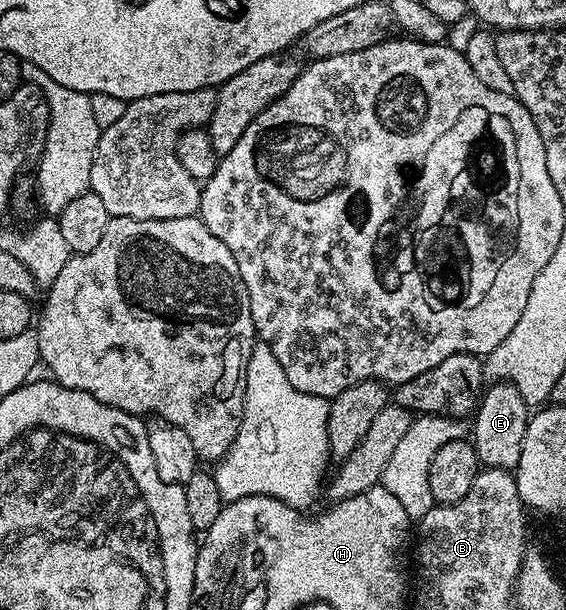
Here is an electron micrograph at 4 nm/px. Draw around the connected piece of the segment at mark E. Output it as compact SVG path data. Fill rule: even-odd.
M492 382L483 389L480 403L476 406L476 411L471 417L470 439L474 450L478 454L481 465L484 468L507 468L515 470L518 466L518 458L522 458L522 441L526 438L526 426L530 415L530 406L522 398L516 384L507 382Z

